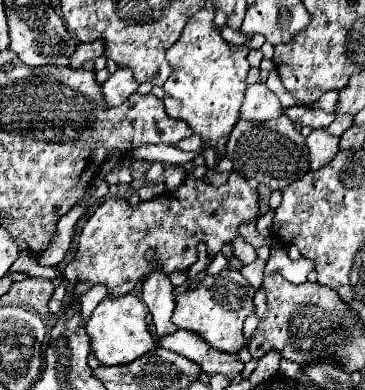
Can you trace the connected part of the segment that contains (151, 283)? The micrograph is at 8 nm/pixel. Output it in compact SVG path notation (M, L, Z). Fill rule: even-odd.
M160 271L150 273L142 285L142 301L152 315L158 339L178 331L178 327L172 323L172 313L174 313L176 301L172 295L172 283L170 283L168 275L164 275Z

